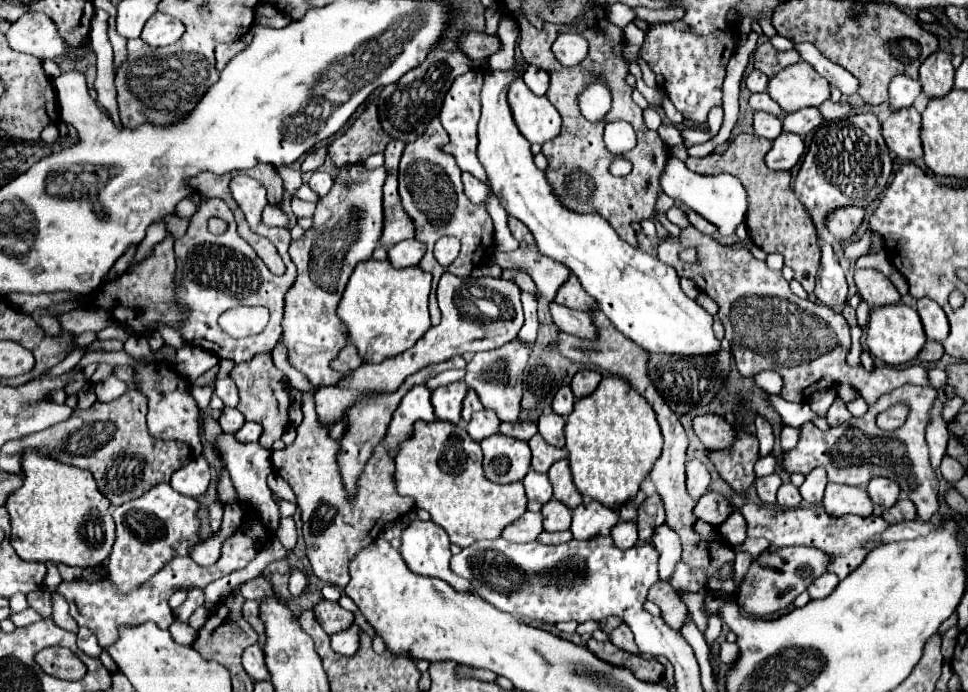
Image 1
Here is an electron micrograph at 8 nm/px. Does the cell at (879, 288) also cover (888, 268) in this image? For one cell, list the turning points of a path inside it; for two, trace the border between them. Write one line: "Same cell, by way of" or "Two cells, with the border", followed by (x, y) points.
Two cells, with the border (855, 271), (860, 269), (873, 268), (878, 270), (878, 272), (882, 272), (884, 276), (889, 278)

